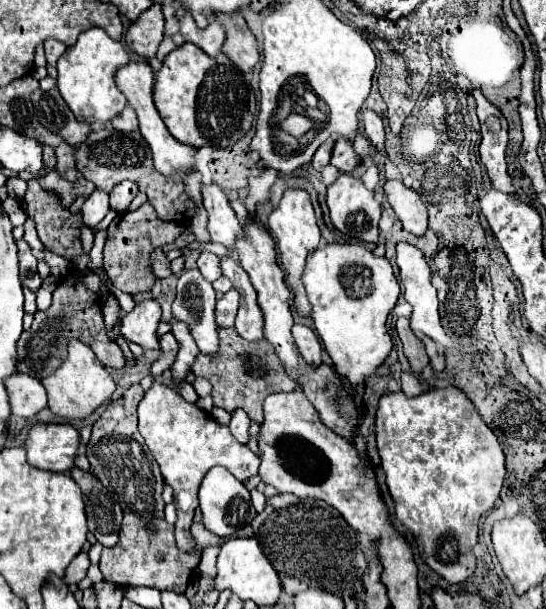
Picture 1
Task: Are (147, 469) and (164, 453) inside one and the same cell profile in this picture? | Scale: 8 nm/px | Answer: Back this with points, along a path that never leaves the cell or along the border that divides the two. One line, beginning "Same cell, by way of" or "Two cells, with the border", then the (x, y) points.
Two cells, with the border (146, 392), (137, 409), (138, 432), (143, 436), (149, 451), (159, 464), (165, 485)

